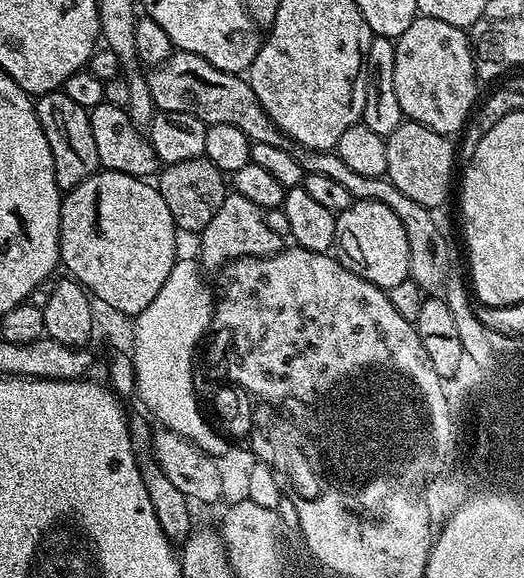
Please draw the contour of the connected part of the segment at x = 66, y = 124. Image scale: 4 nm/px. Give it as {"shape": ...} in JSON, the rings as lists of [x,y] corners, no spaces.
{"shape":[[[63,91],[40,94],[35,104],[37,118],[51,147],[51,159],[55,163],[55,183],[62,191],[71,190],[101,169],[99,150],[95,148],[95,134],[91,132],[89,110],[79,107],[79,103],[75,103],[75,99],[71,99],[71,95]]]}

